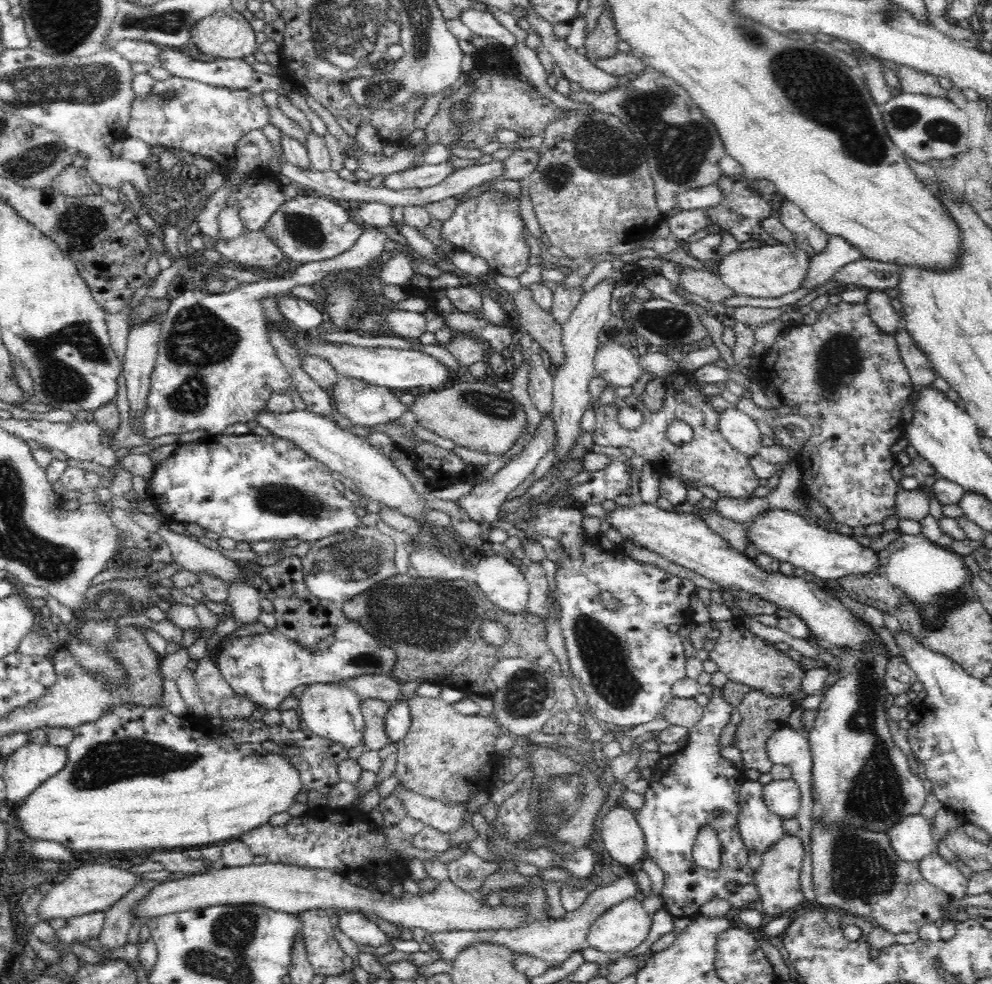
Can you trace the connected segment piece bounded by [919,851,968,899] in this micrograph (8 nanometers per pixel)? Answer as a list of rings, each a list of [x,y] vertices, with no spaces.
[[[934,851],[919,862],[923,877],[943,890],[951,898],[963,898],[967,892],[968,877],[950,865],[940,853]]]

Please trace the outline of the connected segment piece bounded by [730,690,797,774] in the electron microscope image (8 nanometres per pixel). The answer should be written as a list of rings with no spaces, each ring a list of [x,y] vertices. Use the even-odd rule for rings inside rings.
[[[750,690],[736,710],[740,713],[742,721],[733,737],[731,748],[740,750],[744,768],[754,768],[761,774],[770,772],[773,764],[768,758],[764,744],[776,730],[787,726],[788,717],[797,708],[795,698],[787,694],[767,694],[764,691]]]

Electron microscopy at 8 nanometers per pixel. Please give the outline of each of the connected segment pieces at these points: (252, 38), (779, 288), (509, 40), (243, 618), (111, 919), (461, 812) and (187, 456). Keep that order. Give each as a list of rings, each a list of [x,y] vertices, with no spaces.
[[[232,7],[226,10],[218,10],[206,18],[202,18],[194,24],[192,36],[188,42],[193,42],[204,54],[211,54],[216,58],[242,59],[250,56],[256,50],[256,32],[242,13],[236,12]]]
[[[784,243],[767,245],[748,249],[736,249],[726,254],[719,263],[714,265],[720,280],[734,294],[750,298],[780,298],[793,290],[801,288],[810,270],[811,257],[794,244]]]
[[[470,7],[460,13],[459,19],[476,35],[496,39],[506,48],[512,47],[516,42],[516,36],[488,11]]]
[[[236,580],[228,586],[227,601],[232,607],[230,617],[234,618],[241,626],[260,620],[262,609],[259,600],[258,590],[251,586],[249,581]]]
[[[204,859],[204,863],[206,863],[206,866],[204,866],[204,872],[196,872],[196,874],[182,874],[181,872],[174,872],[171,873],[166,880],[162,880],[162,882],[158,882],[157,880],[144,880],[143,882],[140,882],[140,884],[134,886],[134,889],[130,890],[126,896],[120,898],[116,904],[112,904],[108,910],[105,910],[105,921],[102,927],[102,930],[99,932],[99,935],[97,936],[98,942],[100,942],[100,946],[102,948],[105,948],[106,950],[112,950],[113,948],[118,948],[119,946],[124,946],[129,942],[127,938],[127,932],[128,929],[132,926],[132,923],[134,922],[135,916],[133,916],[133,910],[135,909],[135,906],[139,903],[139,900],[141,898],[144,898],[154,886],[156,886],[158,883],[163,883],[164,881],[173,881],[178,880],[179,878],[185,877],[186,875],[197,875],[198,873],[207,873],[208,871],[211,871],[212,869],[216,869],[218,867],[221,867],[221,863],[212,863],[206,859]]]
[[[401,784],[396,786],[394,793],[400,797],[400,802],[408,815],[422,821],[425,825],[436,828],[442,834],[448,834],[452,830],[459,833],[458,827],[464,824],[466,809],[463,806],[445,806],[442,802],[416,794]]]
[[[251,432],[244,435],[209,435],[201,441],[193,443],[179,444],[176,450],[161,463],[156,465],[153,470],[152,478],[147,482],[147,498],[150,498],[158,508],[157,516],[164,520],[176,521],[183,524],[198,524],[205,530],[216,532],[218,536],[232,538],[236,542],[262,542],[262,540],[290,540],[298,538],[300,541],[319,541],[331,534],[342,533],[343,530],[358,529],[360,525],[360,516],[354,513],[354,503],[347,501],[346,495],[338,491],[333,485],[332,471],[323,463],[318,462],[312,456],[306,454],[300,447],[292,444],[284,438],[278,438],[273,435],[261,436]]]

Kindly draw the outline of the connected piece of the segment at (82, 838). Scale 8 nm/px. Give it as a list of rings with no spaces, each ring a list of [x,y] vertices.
[[[115,706],[107,711],[98,721],[89,722],[75,728],[72,742],[65,747],[68,760],[66,766],[45,780],[31,795],[13,807],[13,818],[17,823],[19,836],[28,841],[52,841],[70,848],[70,850],[102,850],[102,852],[122,852],[122,850],[138,850],[144,854],[152,850],[175,850],[180,846],[182,850],[189,848],[204,848],[204,844],[214,844],[220,840],[238,839],[241,834],[254,830],[256,827],[269,823],[275,814],[288,811],[295,802],[294,797],[303,787],[296,767],[284,758],[266,752],[260,742],[234,742],[228,735],[214,726],[205,726],[204,719],[188,715],[174,716],[166,706],[144,709],[140,706]]]

